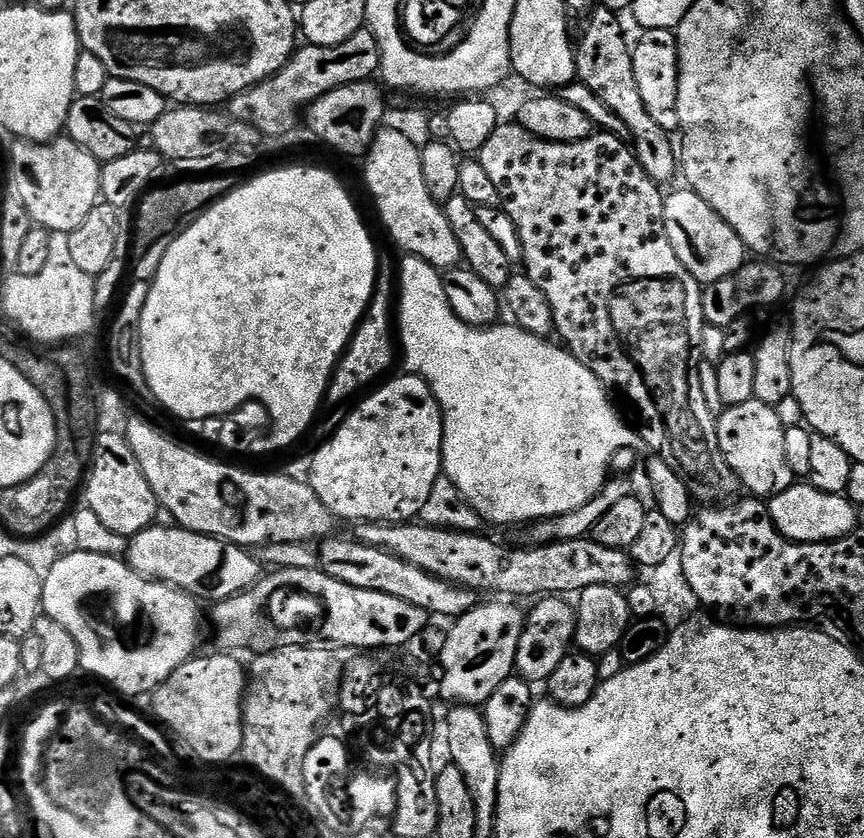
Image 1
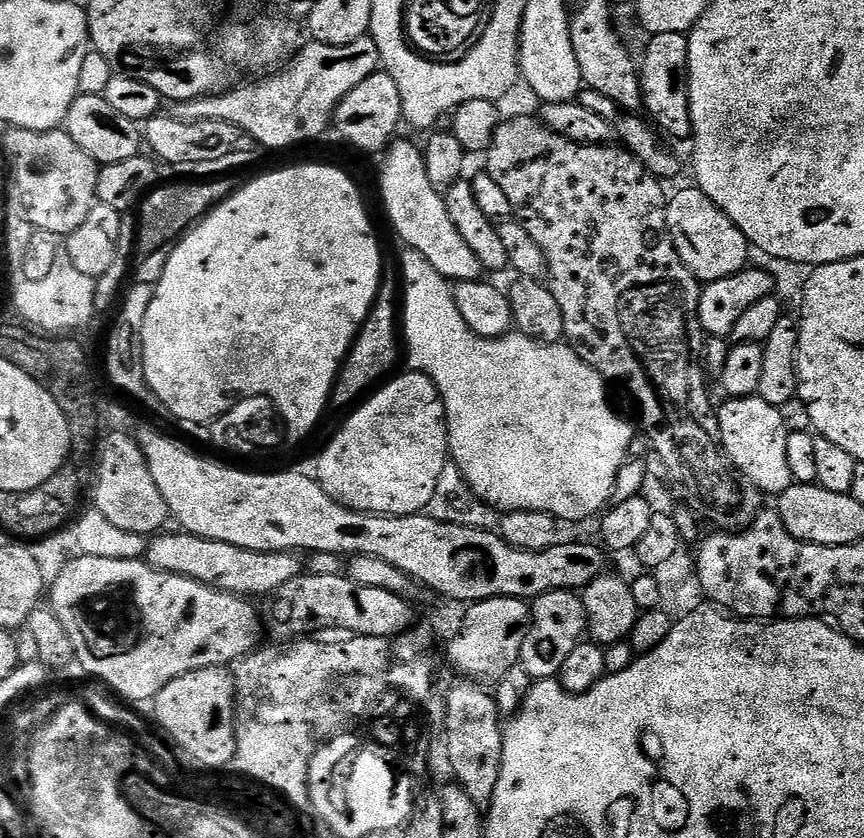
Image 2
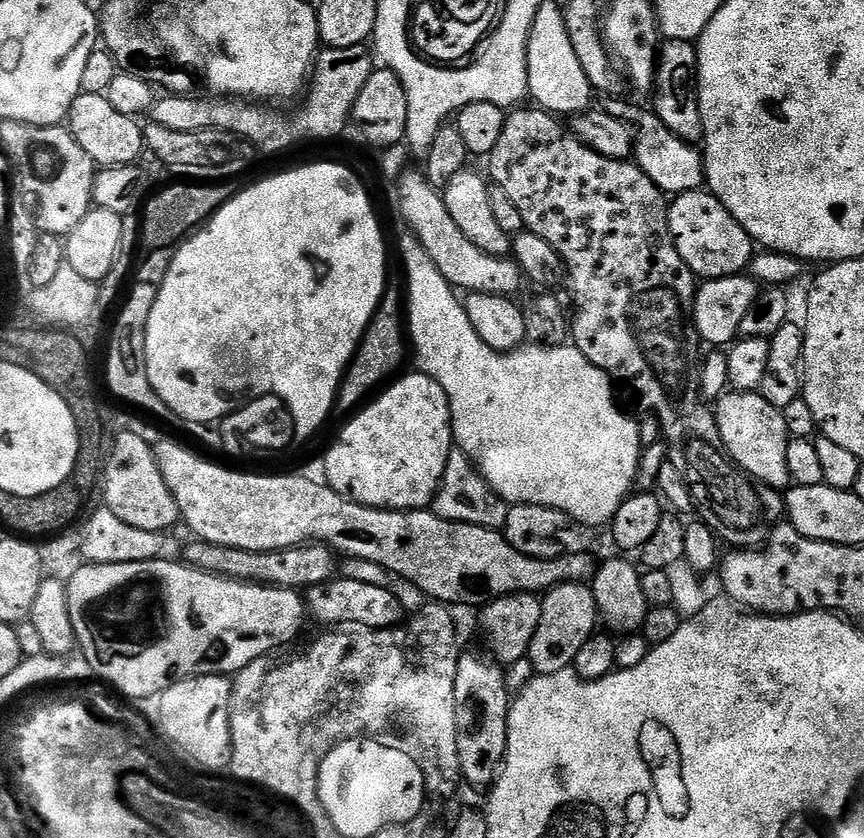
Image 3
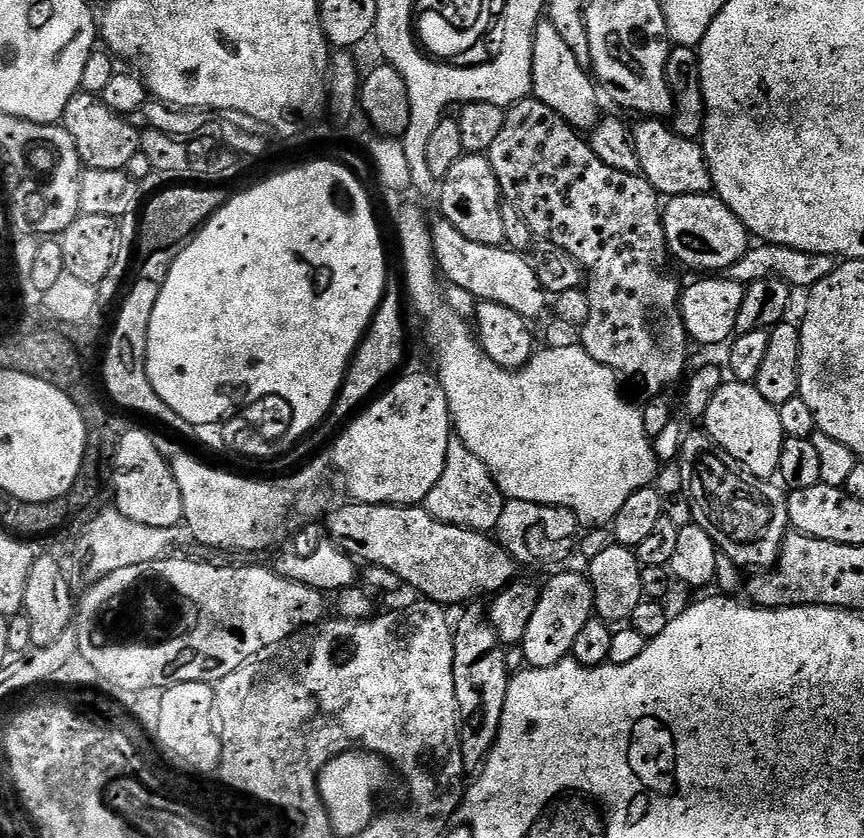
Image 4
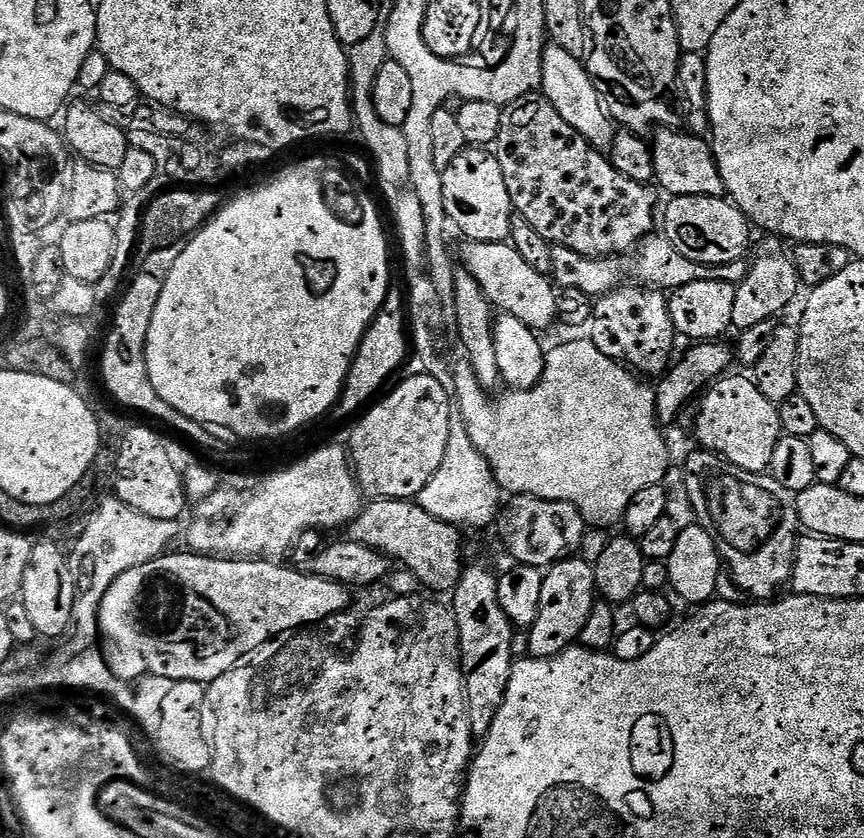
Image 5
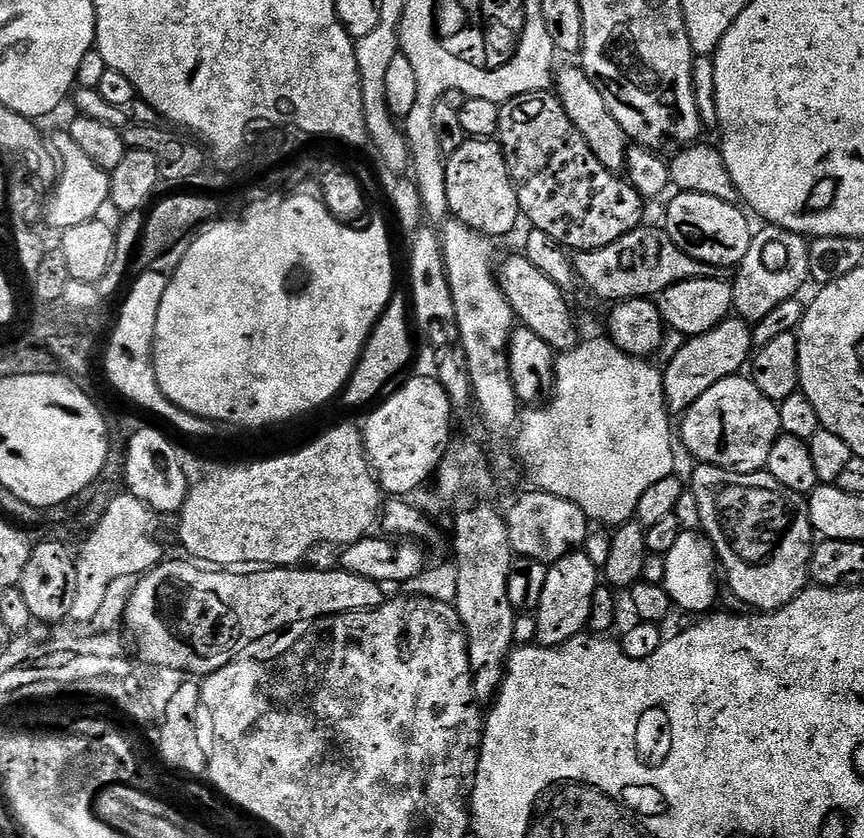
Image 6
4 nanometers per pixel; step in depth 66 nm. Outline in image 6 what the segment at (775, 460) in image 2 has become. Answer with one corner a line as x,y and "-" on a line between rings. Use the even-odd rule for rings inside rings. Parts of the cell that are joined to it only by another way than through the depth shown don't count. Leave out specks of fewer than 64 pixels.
737,374
710,386
694,406
683,413
681,424
678,424
678,440
693,456
693,461
702,464
713,464
719,468
730,468
733,472
758,472
767,469
770,450
777,436
781,435
778,418
777,401
766,398
762,390
747,375

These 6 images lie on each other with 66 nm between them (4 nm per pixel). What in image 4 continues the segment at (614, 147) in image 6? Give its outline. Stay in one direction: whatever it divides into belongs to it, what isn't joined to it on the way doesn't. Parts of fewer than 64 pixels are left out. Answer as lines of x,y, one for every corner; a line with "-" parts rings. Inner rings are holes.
541,19
534,34
534,58
532,59
532,91
535,99
550,106
550,110
557,112
573,128
591,130
596,127
602,116
600,104
596,101
595,87
597,88
597,85
593,77
586,71
585,65
578,62
566,38
562,38
562,34
554,30
549,20

